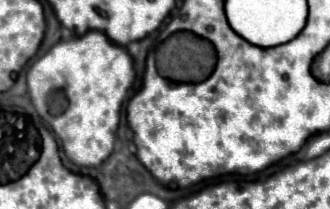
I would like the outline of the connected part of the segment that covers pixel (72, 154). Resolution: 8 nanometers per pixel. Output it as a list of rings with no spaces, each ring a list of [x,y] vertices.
[[[92,30],[80,38],[54,44],[38,58],[28,70],[28,94],[36,112],[62,140],[70,162],[96,168],[114,148],[122,100],[132,80],[134,64],[130,54],[110,42],[106,34]]]

